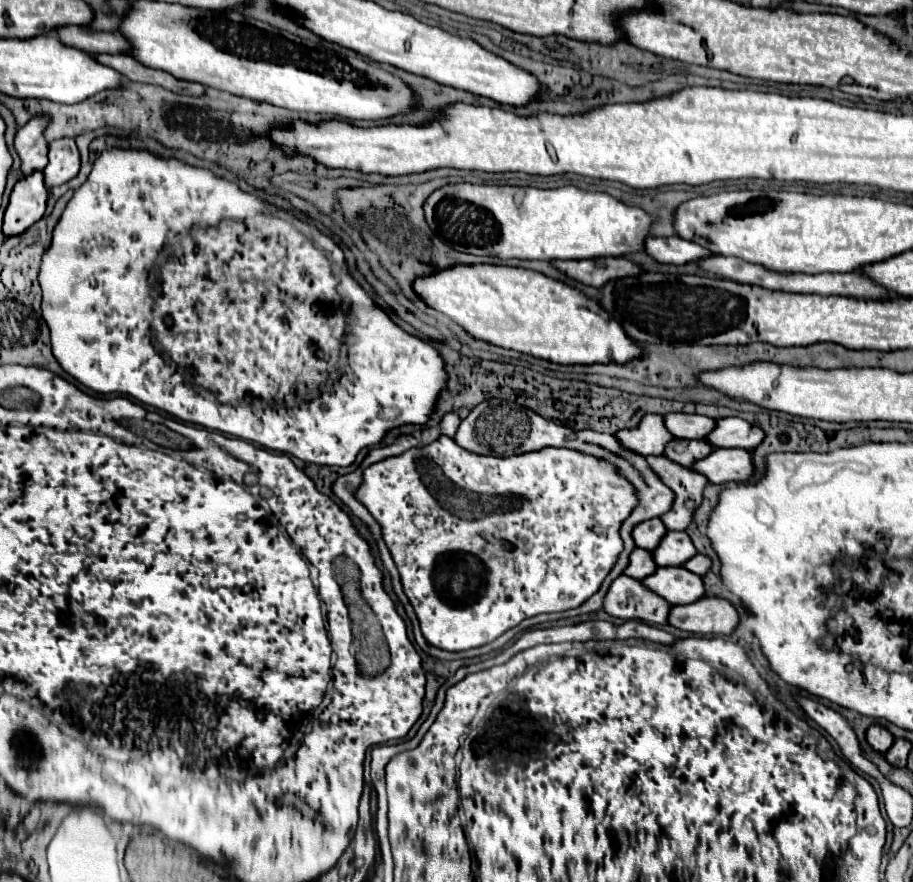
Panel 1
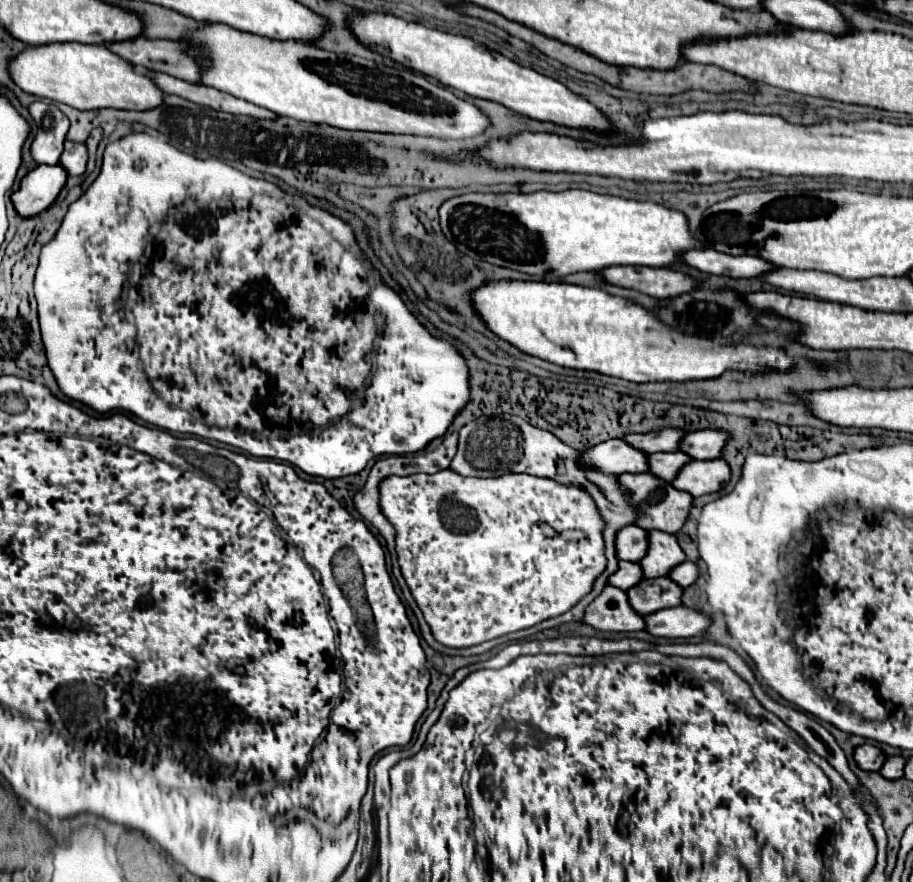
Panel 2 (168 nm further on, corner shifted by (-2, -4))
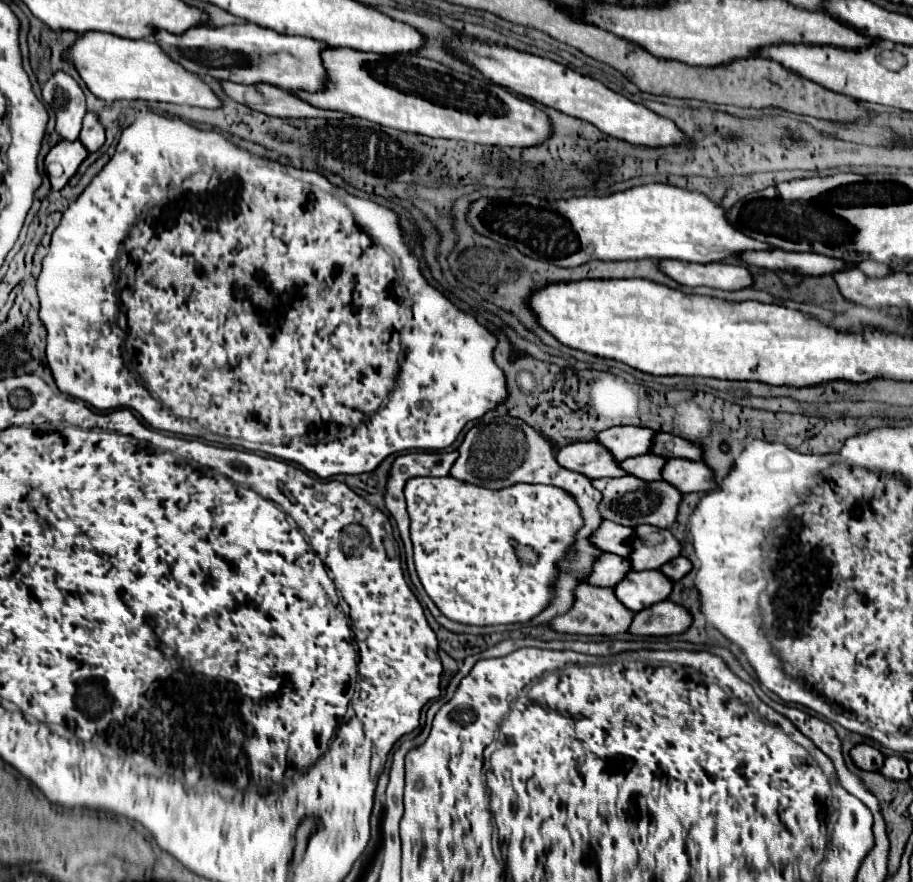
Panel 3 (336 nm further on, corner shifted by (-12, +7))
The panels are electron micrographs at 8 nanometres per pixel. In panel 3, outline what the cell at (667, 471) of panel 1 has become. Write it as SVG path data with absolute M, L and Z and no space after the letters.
M634 475L622 477L604 477L596 479L594 487L604 493L604 503L600 503L600 513L608 521L616 521L620 525L636 527L640 523L650 523L656 527L670 527L678 517L678 507L682 503L682 493L664 479L660 481L644 481Z

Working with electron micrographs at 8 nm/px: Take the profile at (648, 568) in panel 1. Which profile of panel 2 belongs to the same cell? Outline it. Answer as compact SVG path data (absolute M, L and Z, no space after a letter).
M620 562L618 570L608 578L608 584L620 590L628 590L642 580L642 568L636 562Z

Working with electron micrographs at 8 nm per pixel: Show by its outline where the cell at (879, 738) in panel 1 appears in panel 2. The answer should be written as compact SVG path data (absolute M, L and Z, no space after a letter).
M862 744L854 750L854 760L856 764L866 770L866 772L878 772L886 760L884 752L872 744Z

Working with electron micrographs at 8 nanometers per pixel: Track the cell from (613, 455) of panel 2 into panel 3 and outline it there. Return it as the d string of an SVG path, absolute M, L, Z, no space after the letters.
M596 439L588 441L588 443L566 445L558 451L556 459L560 459L560 465L564 465L572 471L580 471L580 473L588 475L590 479L626 475L626 471L620 467L620 463Z

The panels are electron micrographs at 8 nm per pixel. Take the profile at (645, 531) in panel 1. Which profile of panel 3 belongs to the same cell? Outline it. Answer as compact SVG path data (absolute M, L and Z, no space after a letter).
M604 521L600 525L600 531L592 535L592 541L596 547L600 547L606 553L616 553L622 557L628 557L632 553L632 539L636 539L636 533L632 527Z

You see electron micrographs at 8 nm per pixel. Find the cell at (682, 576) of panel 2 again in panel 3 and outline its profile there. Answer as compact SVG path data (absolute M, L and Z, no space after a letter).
M680 555L680 557L672 559L670 563L666 563L660 571L662 571L666 577L670 577L672 581L678 581L678 579L682 579L690 569L692 569L692 561L686 559L684 555Z

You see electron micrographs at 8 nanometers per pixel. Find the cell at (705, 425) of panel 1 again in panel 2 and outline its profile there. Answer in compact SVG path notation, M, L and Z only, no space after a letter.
M666 428L658 432L646 432L646 434L626 434L622 440L636 450L642 450L644 454L654 454L654 452L674 452L678 450L678 442L684 436L682 430Z

